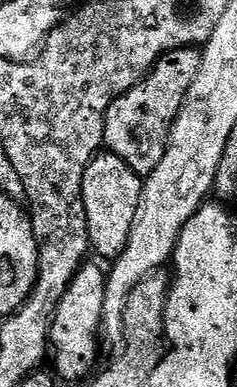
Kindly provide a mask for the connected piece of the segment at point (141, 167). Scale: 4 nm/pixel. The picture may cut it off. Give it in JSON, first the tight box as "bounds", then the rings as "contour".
{"bounds":[102,48,202,175],"contour":[[[197,48],[173,49],[170,53],[165,53],[153,65],[141,83],[131,87],[124,95],[114,98],[108,107],[106,126],[102,132],[105,148],[109,152],[115,153],[120,159],[124,159],[124,163],[128,163],[128,167],[133,173],[139,175],[151,173],[156,167],[156,163],[160,163],[166,150],[166,142],[170,139],[170,129],[174,125],[182,101],[188,95],[188,87],[192,87],[192,79],[196,79],[196,71],[200,71],[201,62],[202,55]]]}

